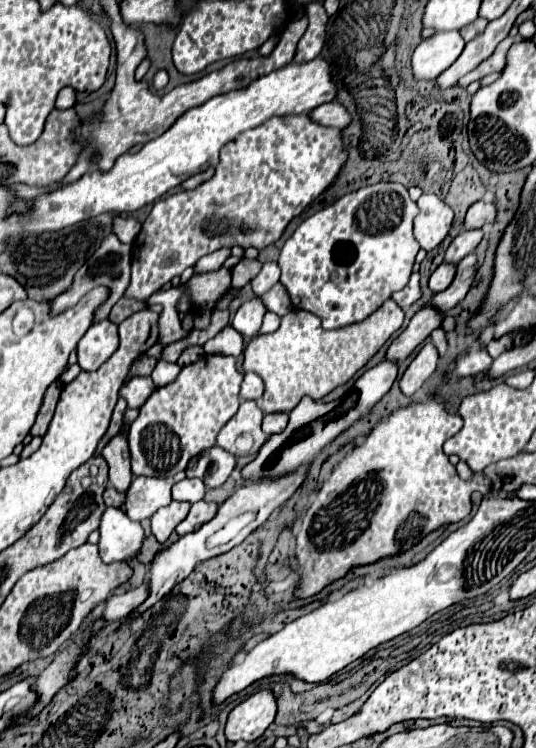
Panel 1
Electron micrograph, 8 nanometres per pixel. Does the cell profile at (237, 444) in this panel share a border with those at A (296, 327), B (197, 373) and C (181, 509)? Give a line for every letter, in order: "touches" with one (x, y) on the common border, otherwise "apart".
A: touches (259, 407)
B: touches (226, 423)
C: apart

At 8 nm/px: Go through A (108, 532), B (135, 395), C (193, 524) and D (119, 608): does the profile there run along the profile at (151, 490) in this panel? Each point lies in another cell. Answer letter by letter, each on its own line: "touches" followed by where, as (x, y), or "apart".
A: touches (130, 518)
B: apart
C: apart
D: apart

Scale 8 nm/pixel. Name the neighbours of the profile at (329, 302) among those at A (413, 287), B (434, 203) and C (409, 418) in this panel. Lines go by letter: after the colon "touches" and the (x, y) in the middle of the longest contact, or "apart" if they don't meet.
A: touches (403, 287)
B: touches (413, 226)
C: apart

